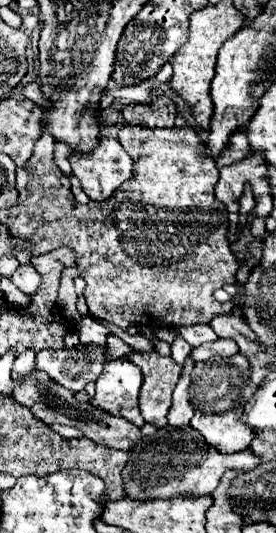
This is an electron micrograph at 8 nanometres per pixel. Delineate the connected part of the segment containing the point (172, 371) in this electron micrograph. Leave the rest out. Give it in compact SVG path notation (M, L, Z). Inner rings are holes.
M132 352L126 356L132 364L136 364L140 370L142 370L142 376L144 376L144 382L142 382L142 388L140 388L140 412L142 412L142 418L148 422L148 424L154 424L156 428L164 428L168 422L166 422L166 414L172 406L172 392L176 388L176 382L180 378L180 372L182 368L168 356L160 356L158 352Z

